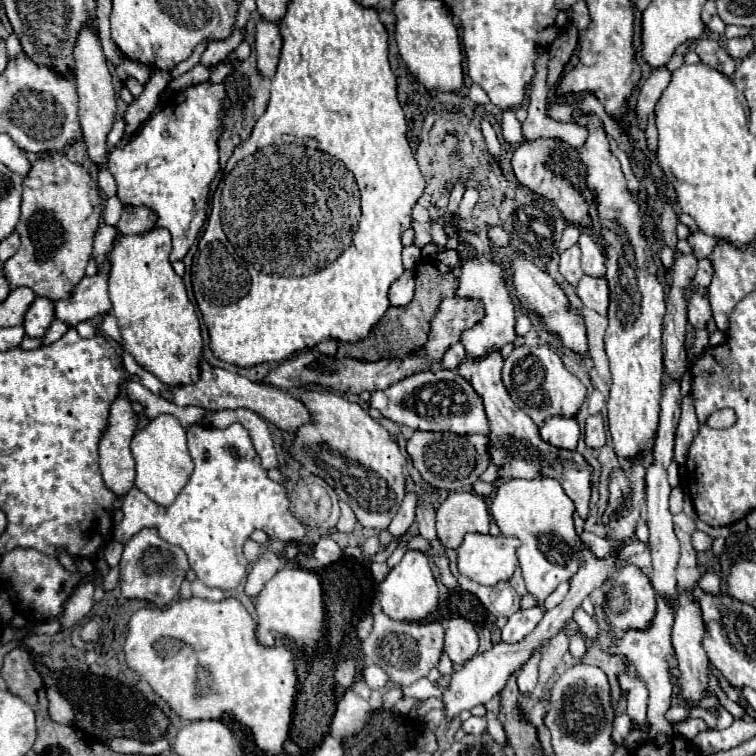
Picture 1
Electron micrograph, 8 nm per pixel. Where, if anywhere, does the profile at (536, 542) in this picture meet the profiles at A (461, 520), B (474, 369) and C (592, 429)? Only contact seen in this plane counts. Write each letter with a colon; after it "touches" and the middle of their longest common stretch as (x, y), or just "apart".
A: touches (488, 510)
B: touches (551, 477)
C: apart

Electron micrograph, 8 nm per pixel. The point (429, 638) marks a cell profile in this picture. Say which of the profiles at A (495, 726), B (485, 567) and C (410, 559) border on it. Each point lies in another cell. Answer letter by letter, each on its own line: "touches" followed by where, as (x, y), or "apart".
A: apart
B: apart
C: touches (396, 619)

